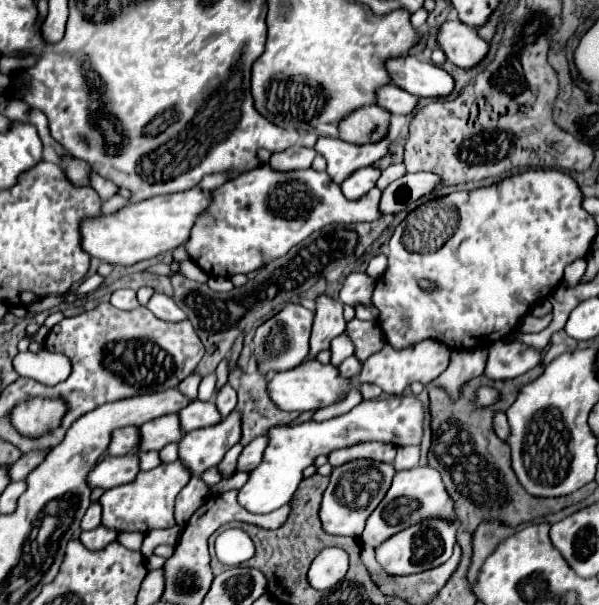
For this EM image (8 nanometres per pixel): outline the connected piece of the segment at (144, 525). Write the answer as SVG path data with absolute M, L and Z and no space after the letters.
M177 460L173 464L161 464L149 472L139 472L137 478L129 484L117 486L107 490L101 496L101 508L103 508L103 520L101 524L105 528L113 528L119 534L121 532L151 532L155 528L171 528L175 526L175 498L183 490L183 486L189 482L191 474L189 470Z

